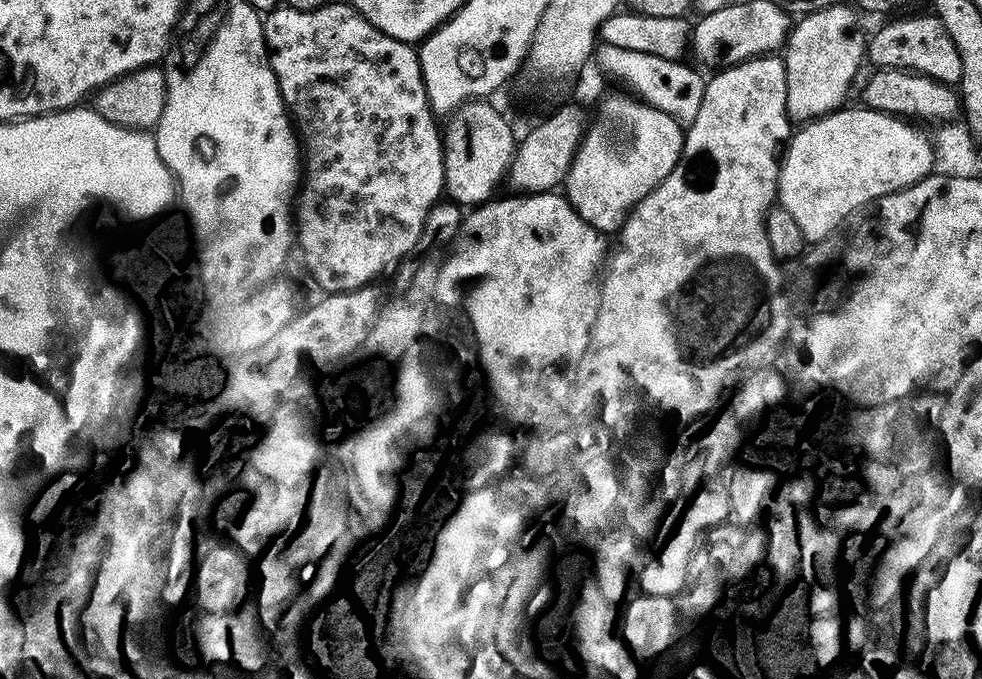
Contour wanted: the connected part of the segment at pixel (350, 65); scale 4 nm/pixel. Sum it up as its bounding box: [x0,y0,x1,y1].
[263,2,444,294]

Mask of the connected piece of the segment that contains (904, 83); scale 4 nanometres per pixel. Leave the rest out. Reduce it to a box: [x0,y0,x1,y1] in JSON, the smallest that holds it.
[860,68,961,122]

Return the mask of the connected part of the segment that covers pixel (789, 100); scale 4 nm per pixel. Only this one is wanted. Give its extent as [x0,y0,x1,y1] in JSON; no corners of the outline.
[782,2,866,121]

